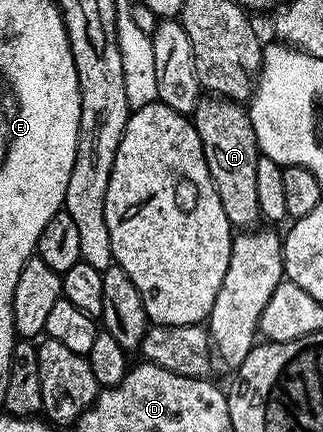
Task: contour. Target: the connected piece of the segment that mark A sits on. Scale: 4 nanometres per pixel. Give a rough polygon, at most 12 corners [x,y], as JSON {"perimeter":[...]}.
{"perimeter":[[212,95],[190,120],[237,230],[261,220],[247,108]]}

